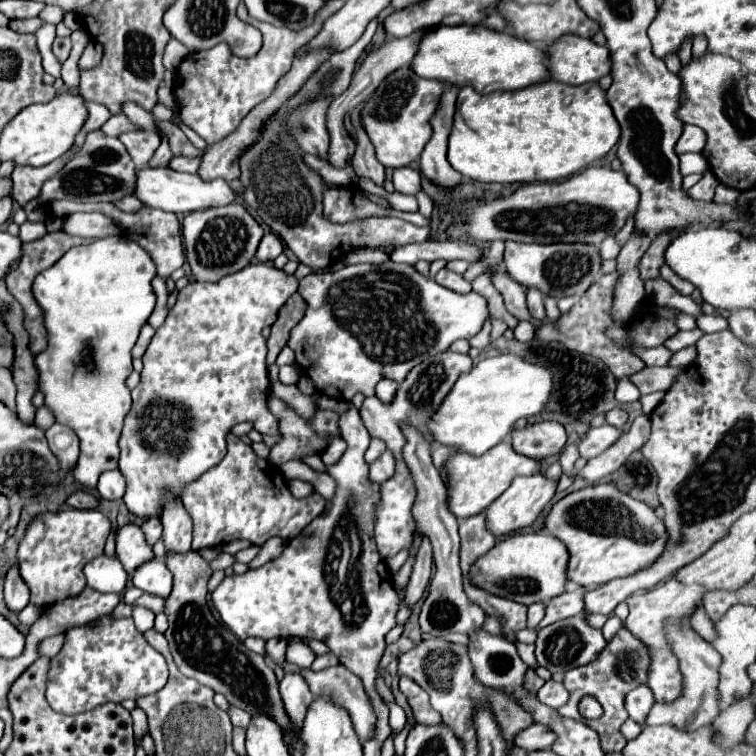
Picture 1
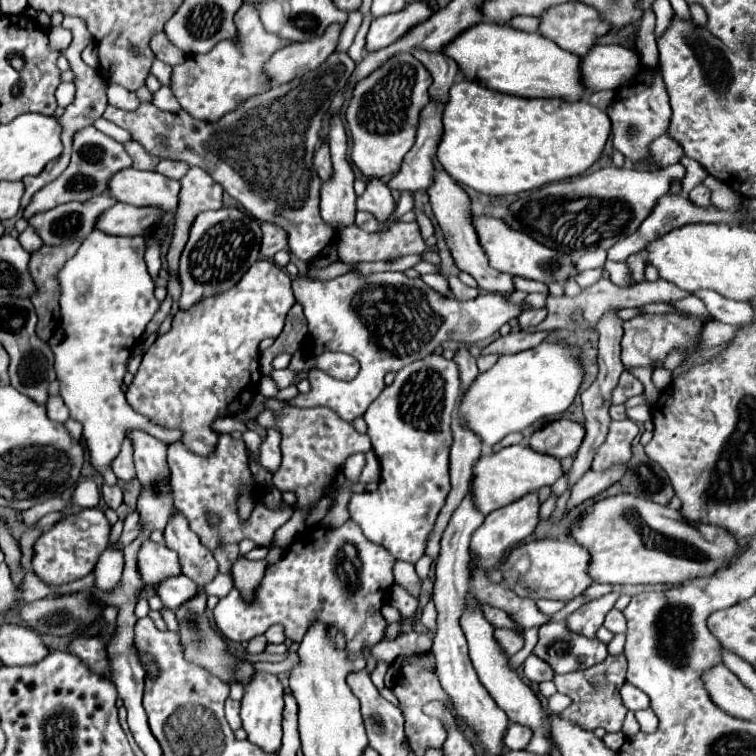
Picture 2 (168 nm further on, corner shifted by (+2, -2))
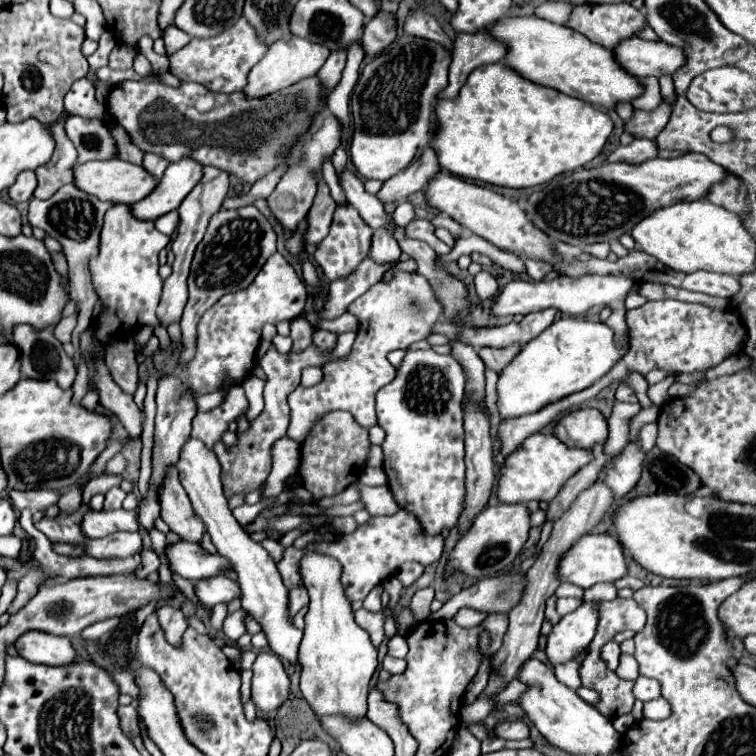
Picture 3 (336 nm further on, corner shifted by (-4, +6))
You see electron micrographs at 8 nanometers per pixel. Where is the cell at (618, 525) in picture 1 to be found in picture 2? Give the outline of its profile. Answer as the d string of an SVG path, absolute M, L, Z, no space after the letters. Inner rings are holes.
M616 495L606 497L594 503L584 517L572 525L570 535L584 547L588 547L592 561L590 561L590 575L598 583L612 583L612 585L682 585L694 577L714 575L716 569L728 567L730 561L742 551L742 543L734 543L722 527L710 527L708 523L686 523L684 515L678 509L670 509L658 503L650 503L646 499L638 499L634 495Z

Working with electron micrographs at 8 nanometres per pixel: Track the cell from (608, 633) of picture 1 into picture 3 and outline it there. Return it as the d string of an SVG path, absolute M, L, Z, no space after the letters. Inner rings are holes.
M620 653L620 663L618 663L618 669L616 669L618 675L622 675L622 679L636 679L638 677L638 671L636 671L636 659L628 653Z

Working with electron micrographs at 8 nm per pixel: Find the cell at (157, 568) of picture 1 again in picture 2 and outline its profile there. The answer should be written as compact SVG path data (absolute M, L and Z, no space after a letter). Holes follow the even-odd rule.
M178 575L178 577L170 577L162 583L158 583L156 587L156 595L162 599L162 603L168 607L168 609L178 609L182 603L190 601L190 597L198 591L196 583L186 577L186 575Z

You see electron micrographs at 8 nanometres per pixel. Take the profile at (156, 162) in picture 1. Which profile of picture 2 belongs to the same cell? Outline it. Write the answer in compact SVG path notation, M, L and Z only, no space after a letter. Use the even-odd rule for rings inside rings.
M126 141L124 143L124 147L126 147L126 153L132 157L132 167L134 169L142 169L142 171L150 171L150 169L154 169L154 163L158 163L160 159L156 159L154 155L148 155L142 147L140 147L140 143L136 143L136 141Z

